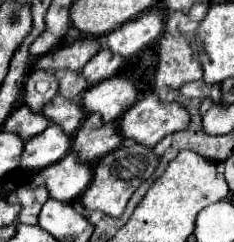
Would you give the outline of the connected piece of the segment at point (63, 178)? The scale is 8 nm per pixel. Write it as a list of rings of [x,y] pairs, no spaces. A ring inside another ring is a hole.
[[[70,152],[56,164],[42,168],[30,182],[32,188],[46,186],[50,198],[58,202],[72,202],[76,200],[86,186],[90,184],[92,172],[86,164],[80,164],[76,160],[76,154]]]

